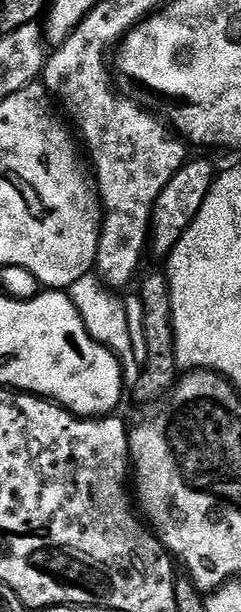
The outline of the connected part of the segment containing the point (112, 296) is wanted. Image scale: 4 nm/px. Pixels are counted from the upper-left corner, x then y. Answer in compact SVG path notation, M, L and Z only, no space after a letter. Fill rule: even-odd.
M94 273L83 276L68 288L69 297L75 302L77 309L86 323L87 330L93 339L100 345L106 346L115 353L120 361L124 371L125 384L134 387L139 381L144 368L150 359L148 355L148 342L145 335L134 335L132 325L128 317L128 309L120 295L114 292L104 281Z

